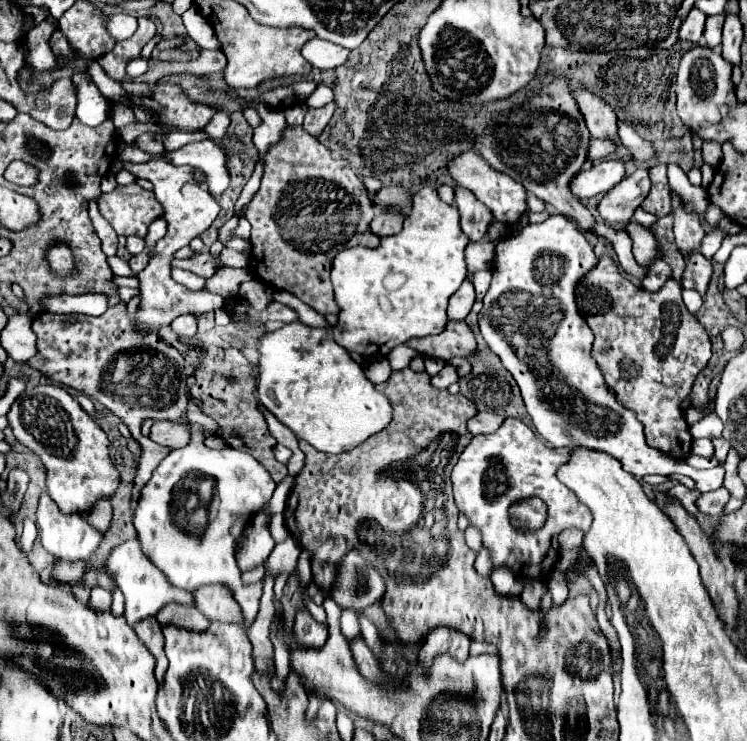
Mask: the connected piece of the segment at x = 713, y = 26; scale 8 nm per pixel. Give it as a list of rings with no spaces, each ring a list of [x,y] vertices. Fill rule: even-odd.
[[[723,14],[721,16],[707,16],[707,26],[705,26],[705,42],[707,46],[719,46],[721,44],[721,28],[723,28]]]

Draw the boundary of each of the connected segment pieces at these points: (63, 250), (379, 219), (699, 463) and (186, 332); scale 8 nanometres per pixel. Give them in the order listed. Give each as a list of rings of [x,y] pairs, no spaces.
[[[57,244],[55,248],[51,248],[51,250],[47,252],[47,260],[49,260],[49,264],[51,264],[53,272],[55,272],[55,274],[59,274],[59,276],[69,274],[69,272],[75,268],[71,248],[69,248],[69,246],[65,246],[65,244]]]
[[[379,212],[373,220],[371,220],[371,232],[377,238],[385,238],[385,236],[393,236],[401,230],[403,224],[403,216],[399,214],[383,214]]]
[[[687,454],[685,462],[687,462],[689,466],[693,466],[693,468],[699,468],[699,470],[701,470],[701,468],[713,468],[713,466],[719,464],[715,456],[711,456],[711,458],[701,458],[701,456],[695,456],[695,454]]]
[[[181,314],[171,322],[171,328],[181,336],[181,338],[193,338],[197,334],[197,318],[193,314]]]

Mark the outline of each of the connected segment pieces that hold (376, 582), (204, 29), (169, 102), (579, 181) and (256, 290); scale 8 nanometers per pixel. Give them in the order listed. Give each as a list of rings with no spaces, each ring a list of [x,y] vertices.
[[[351,552],[341,560],[341,574],[335,584],[331,596],[343,610],[361,610],[381,600],[385,592],[383,578],[373,568],[361,566],[359,552]]]
[[[191,4],[191,8],[189,8],[181,18],[183,18],[183,24],[185,24],[189,36],[191,36],[201,48],[207,48],[207,50],[220,49],[221,43],[213,27],[199,14],[199,10],[197,10],[195,4]]]
[[[157,84],[153,98],[167,110],[165,116],[159,116],[159,122],[171,124],[179,130],[199,130],[215,114],[215,110],[209,106],[189,102],[181,88],[175,84]]]
[[[603,160],[601,164],[577,172],[571,178],[569,188],[577,198],[591,198],[611,190],[615,184],[621,182],[623,176],[625,176],[625,166],[621,160]]]
[[[259,280],[243,282],[241,288],[239,288],[239,294],[241,294],[245,300],[249,300],[253,306],[257,306],[257,308],[263,308],[265,304],[269,304],[269,302],[273,300],[271,290],[269,290],[263,282],[259,282]]]

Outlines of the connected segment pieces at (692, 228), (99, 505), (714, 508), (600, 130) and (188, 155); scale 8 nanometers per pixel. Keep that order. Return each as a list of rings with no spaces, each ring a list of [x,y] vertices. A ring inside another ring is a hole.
[[[673,192],[673,212],[675,212],[675,242],[681,256],[687,260],[695,250],[699,250],[699,242],[703,242],[703,228],[699,224],[697,214],[689,214],[683,210],[679,196]]]
[[[95,502],[95,506],[89,510],[89,512],[83,512],[81,516],[89,522],[89,524],[93,524],[95,528],[99,528],[99,530],[107,530],[109,528],[109,522],[111,522],[111,504],[109,502]]]
[[[725,486],[717,488],[715,492],[709,492],[709,494],[703,494],[699,500],[697,500],[697,506],[701,512],[705,514],[713,514],[713,516],[721,516],[723,514],[723,508],[725,504],[729,502],[731,494]]]
[[[575,90],[573,96],[579,104],[581,114],[585,116],[591,138],[611,140],[615,142],[617,148],[621,148],[619,132],[617,132],[617,116],[611,110],[611,106],[587,90]]]
[[[211,138],[201,142],[185,144],[183,148],[169,152],[169,158],[175,166],[193,166],[199,168],[207,178],[209,192],[219,198],[219,194],[229,186],[229,174],[225,168],[225,152]]]

